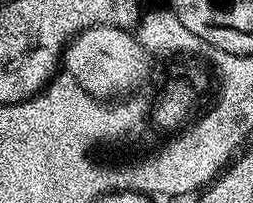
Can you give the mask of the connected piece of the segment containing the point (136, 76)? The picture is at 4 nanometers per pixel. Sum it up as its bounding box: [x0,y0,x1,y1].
[61,25,152,99]

